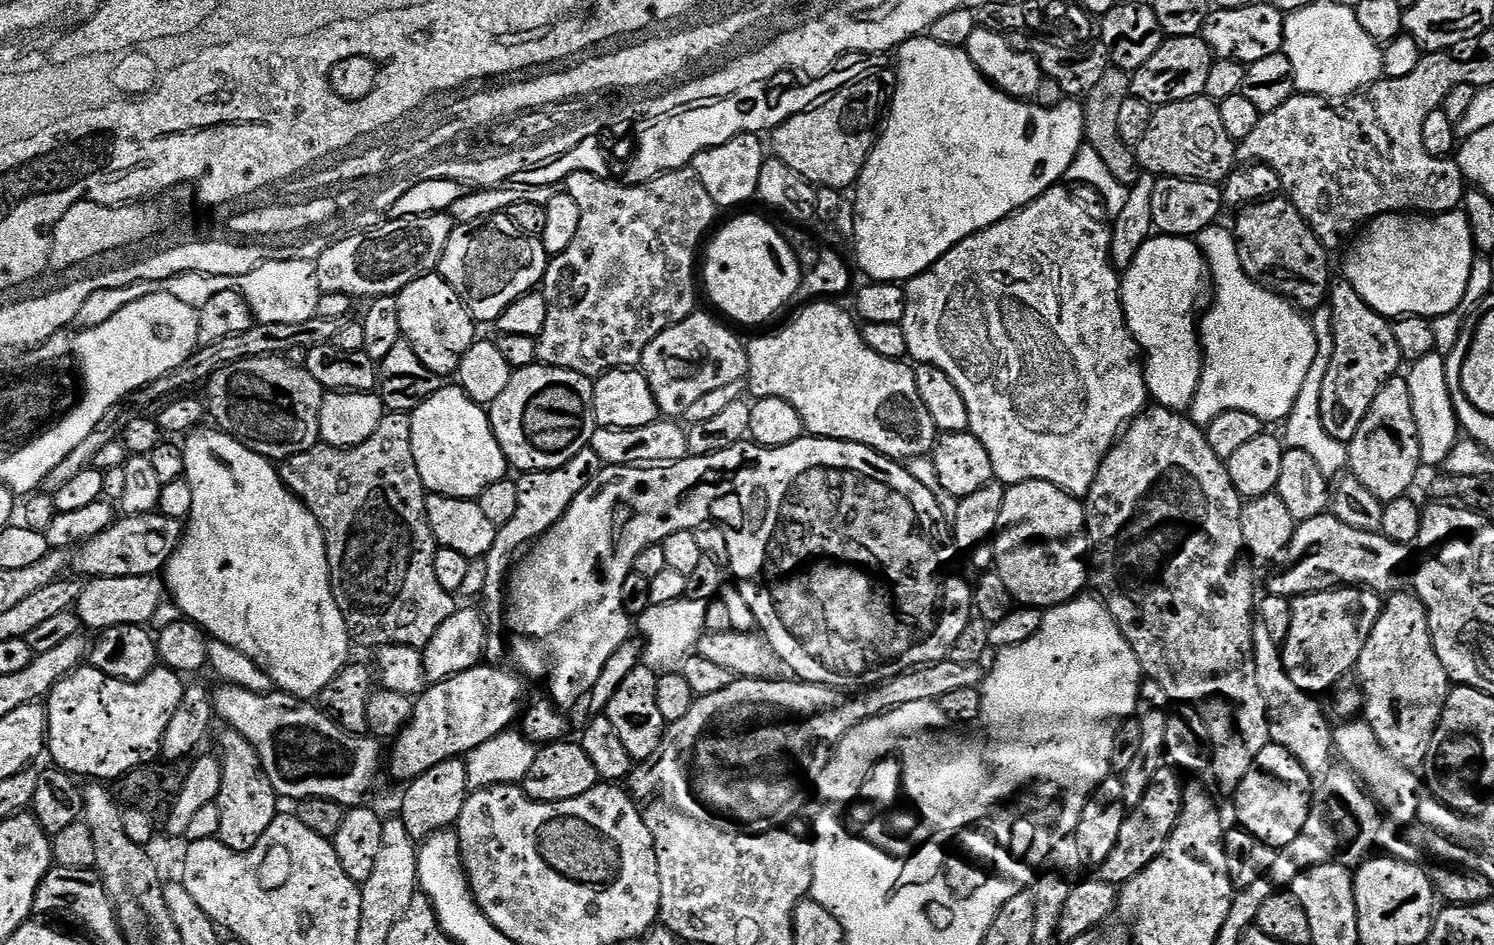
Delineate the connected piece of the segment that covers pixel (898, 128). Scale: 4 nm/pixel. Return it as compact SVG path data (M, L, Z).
M928 34L912 37L911 40L901 44L895 53L894 65L895 87L890 96L890 107L886 112L886 119L882 124L876 145L860 172L860 179L855 185L854 203L856 209L856 260L860 263L862 271L868 275L872 282L907 282L922 274L938 258L942 258L954 245L970 238L974 233L981 232L983 228L994 226L1000 220L1012 215L1020 208L1025 208L1034 202L1046 190L1057 187L1065 179L1069 165L1085 143L1084 105L1072 98L1061 99L1061 104L1053 108L1043 108L1036 102L1025 102L1008 96L995 88L981 72L976 69L974 62L970 62L967 51L963 47L943 45L932 39Z

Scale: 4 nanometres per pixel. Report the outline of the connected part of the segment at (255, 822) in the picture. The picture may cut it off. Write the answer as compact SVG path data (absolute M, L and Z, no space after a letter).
M224 730L220 736L221 790L215 804L222 814L220 841L235 852L248 852L266 834L270 822L278 815L278 797L254 746L242 734Z

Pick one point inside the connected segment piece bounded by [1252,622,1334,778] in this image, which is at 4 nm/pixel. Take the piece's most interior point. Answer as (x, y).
(1297, 723)

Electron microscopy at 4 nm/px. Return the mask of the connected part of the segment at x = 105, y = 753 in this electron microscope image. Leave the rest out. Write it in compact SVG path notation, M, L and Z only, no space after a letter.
M91 666L77 668L69 676L62 678L62 682L58 682L46 697L46 752L47 755L52 755L51 763L76 778L92 776L88 778L96 782L115 782L130 770L155 761L160 756L160 743L166 728L183 700L186 684L180 680L183 680L181 673L163 666L156 667L138 682L122 682L118 678L110 678Z

